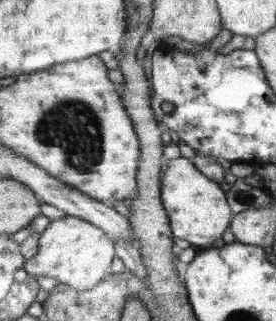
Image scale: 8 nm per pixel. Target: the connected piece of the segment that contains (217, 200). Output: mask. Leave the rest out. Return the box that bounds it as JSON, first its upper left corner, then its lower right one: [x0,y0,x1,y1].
[161,156,233,250]

